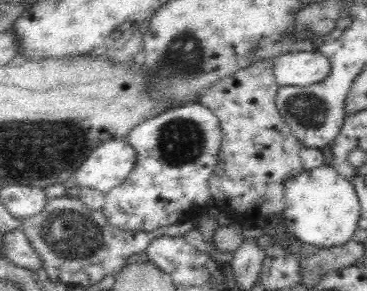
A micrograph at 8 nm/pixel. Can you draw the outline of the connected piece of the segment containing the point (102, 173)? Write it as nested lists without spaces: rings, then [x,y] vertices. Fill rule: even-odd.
[[[123,140],[104,141],[97,144],[79,169],[73,173],[74,185],[107,193],[125,181],[135,165],[135,151]]]

